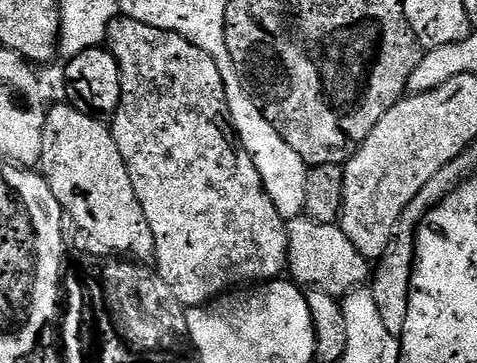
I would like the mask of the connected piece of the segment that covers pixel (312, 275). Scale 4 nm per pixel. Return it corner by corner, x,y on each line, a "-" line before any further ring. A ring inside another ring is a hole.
308,217
288,220
285,224
287,233
287,253
289,262
287,271
292,282
305,289
316,289
344,297
350,291
364,288
371,279
371,263
351,245
351,237
343,233
337,223
320,223

